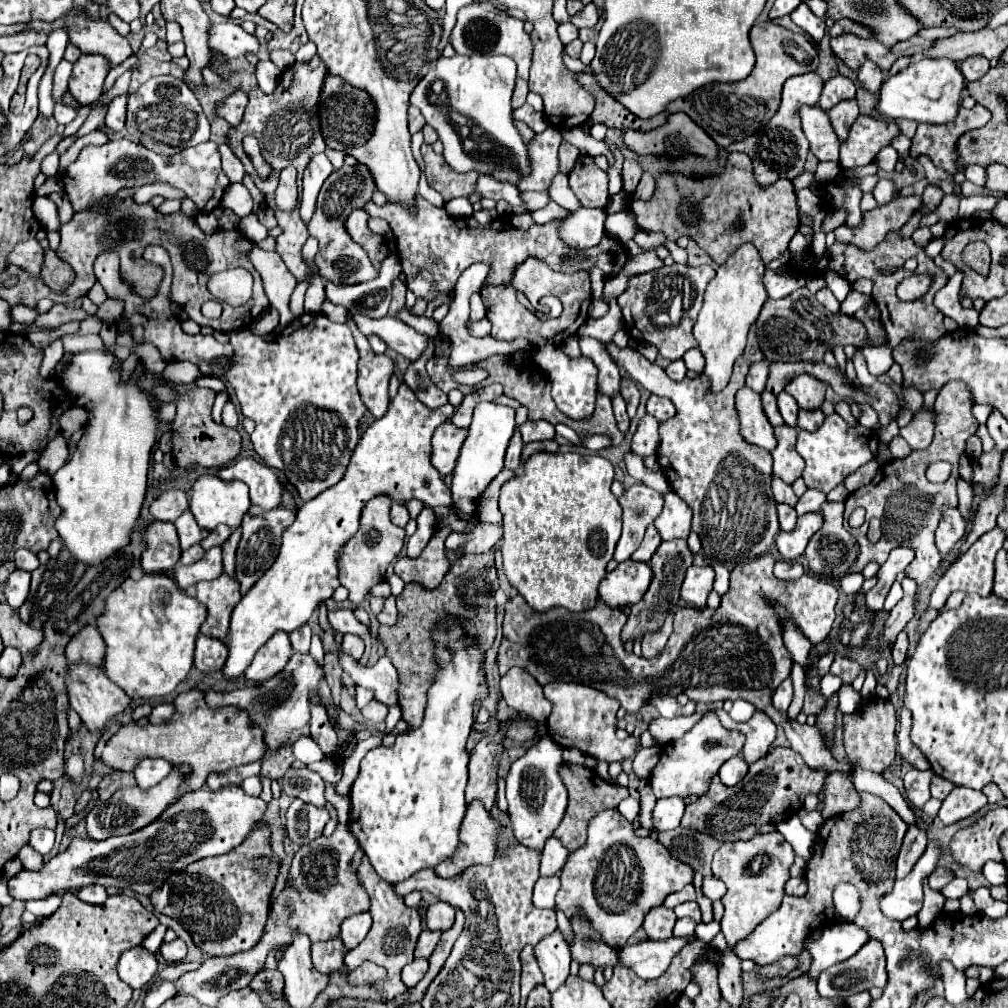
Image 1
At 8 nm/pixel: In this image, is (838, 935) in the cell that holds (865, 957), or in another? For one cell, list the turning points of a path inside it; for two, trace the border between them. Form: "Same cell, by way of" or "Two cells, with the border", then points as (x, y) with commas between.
Two cells, with the border (817, 981), (819, 975), (824, 970), (851, 958), (871, 939)

